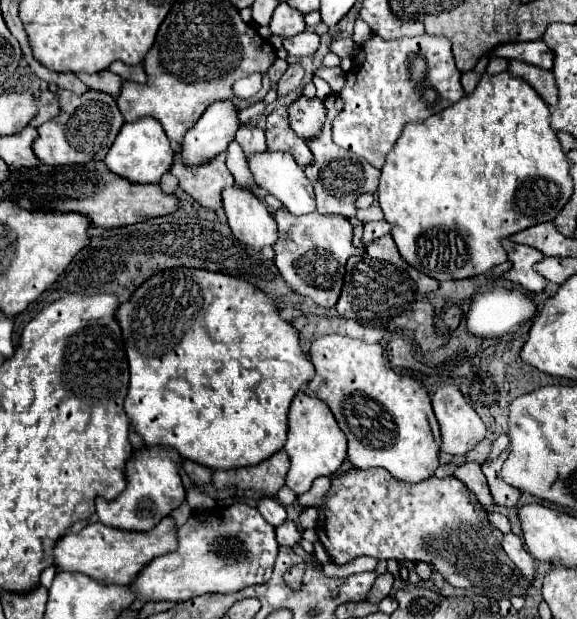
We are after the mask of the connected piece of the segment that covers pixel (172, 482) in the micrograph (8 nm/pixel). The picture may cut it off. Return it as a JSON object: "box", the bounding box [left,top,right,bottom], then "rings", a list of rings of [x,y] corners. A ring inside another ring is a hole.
{"box":[95,446,185,532],"rings":[[[155,446],[155,448],[147,448],[145,452],[137,452],[129,462],[129,464],[135,464],[135,474],[129,474],[127,488],[113,500],[105,500],[97,496],[95,506],[97,506],[99,520],[113,528],[137,530],[137,532],[151,530],[153,526],[157,526],[161,518],[169,516],[185,500],[185,488],[177,472],[179,460],[181,458],[175,450],[163,448],[163,446]]]}

